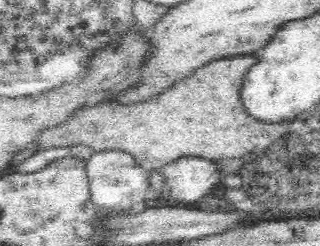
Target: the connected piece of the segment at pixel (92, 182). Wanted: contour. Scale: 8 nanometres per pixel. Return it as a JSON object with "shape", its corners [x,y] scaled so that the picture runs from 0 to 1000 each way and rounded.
{"shape":[[[369,610],[294,618],[275,650],[272,715],[288,821],[300,829],[306,862],[331,850],[394,858],[416,841],[447,841],[456,776],[469,760],[463,703],[419,654],[419,638],[406,622]]]}

